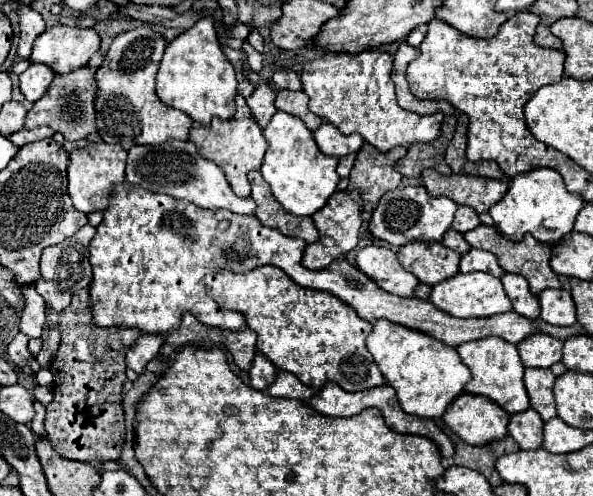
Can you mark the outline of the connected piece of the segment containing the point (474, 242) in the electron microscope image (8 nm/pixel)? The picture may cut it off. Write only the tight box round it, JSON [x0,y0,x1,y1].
[465,225,561,295]

